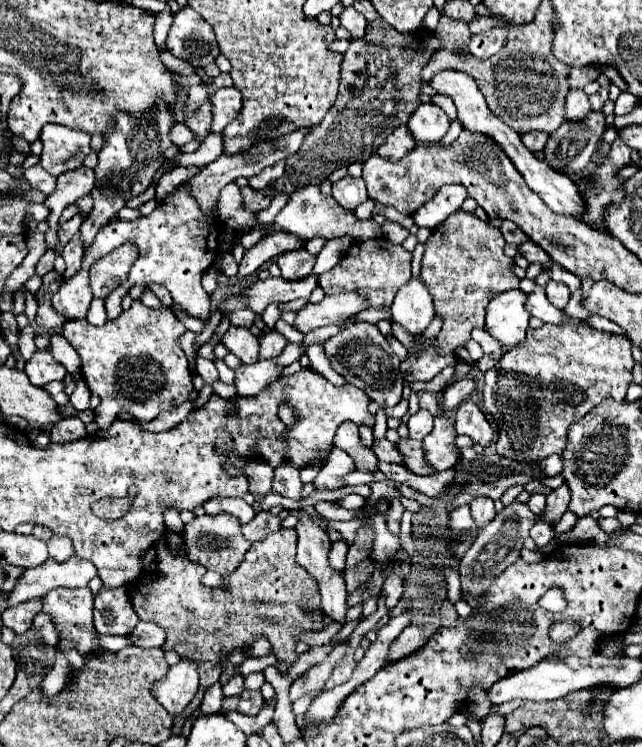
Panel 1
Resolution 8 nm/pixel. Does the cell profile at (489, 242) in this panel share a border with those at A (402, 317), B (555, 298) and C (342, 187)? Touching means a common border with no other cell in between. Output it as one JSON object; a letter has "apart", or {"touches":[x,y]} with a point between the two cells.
{"A":{"touches":[429,294]},"B":"apart","C":"apart"}

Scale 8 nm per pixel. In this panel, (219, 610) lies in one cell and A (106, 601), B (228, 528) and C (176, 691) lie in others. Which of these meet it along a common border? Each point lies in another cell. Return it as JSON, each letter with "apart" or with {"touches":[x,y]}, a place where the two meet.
{"A":{"touches":[132,606]},"B":{"touches":[191,559]},"C":{"touches":[197,669]}}

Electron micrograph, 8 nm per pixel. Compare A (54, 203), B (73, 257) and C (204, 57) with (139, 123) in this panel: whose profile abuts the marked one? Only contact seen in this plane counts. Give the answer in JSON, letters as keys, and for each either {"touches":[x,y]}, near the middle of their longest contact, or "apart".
{"A":{"touches":[94,180]},"B":{"touches":[83,238]},"C":"apart"}

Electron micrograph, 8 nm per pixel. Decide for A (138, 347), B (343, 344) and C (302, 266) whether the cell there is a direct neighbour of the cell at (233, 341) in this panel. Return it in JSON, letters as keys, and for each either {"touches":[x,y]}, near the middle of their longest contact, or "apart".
{"A":"apart","B":"apart","C":"apart"}

